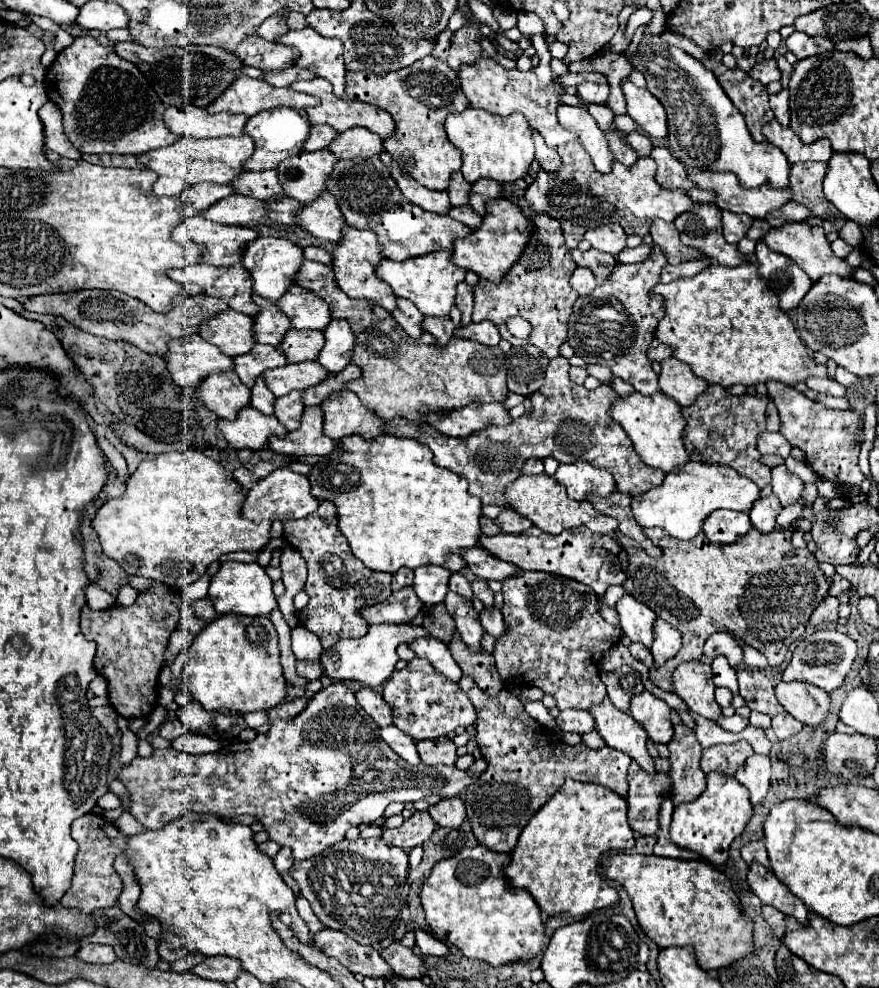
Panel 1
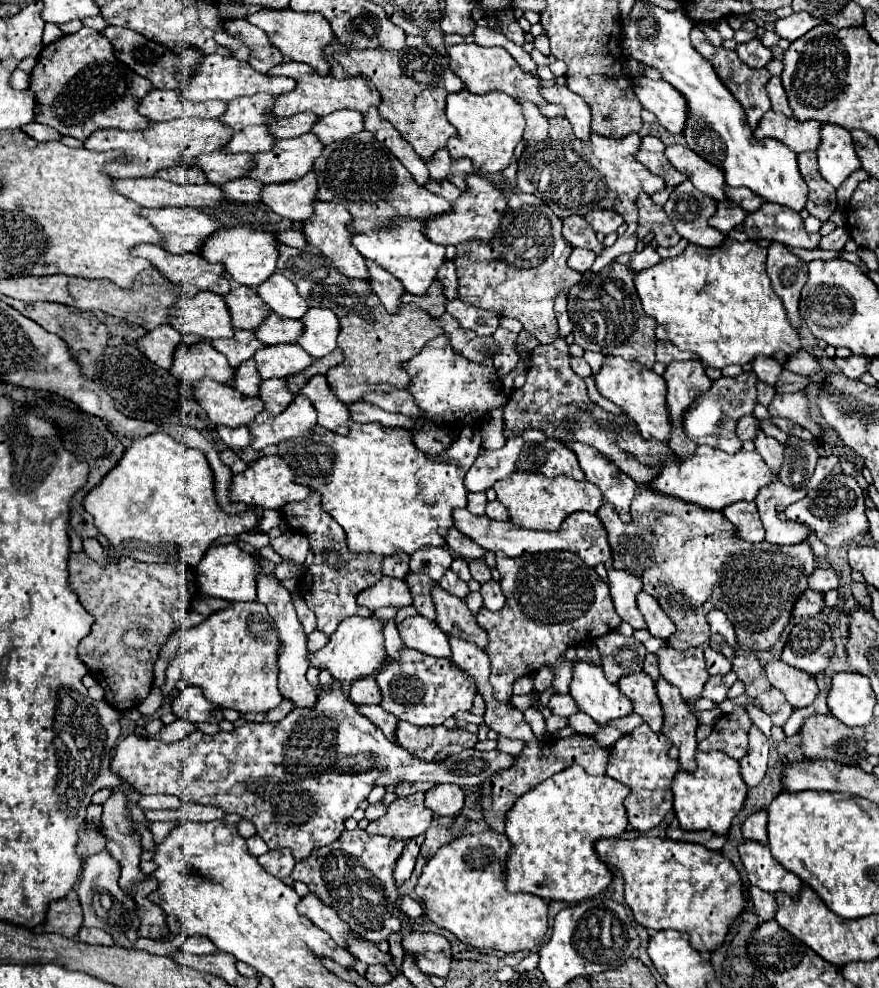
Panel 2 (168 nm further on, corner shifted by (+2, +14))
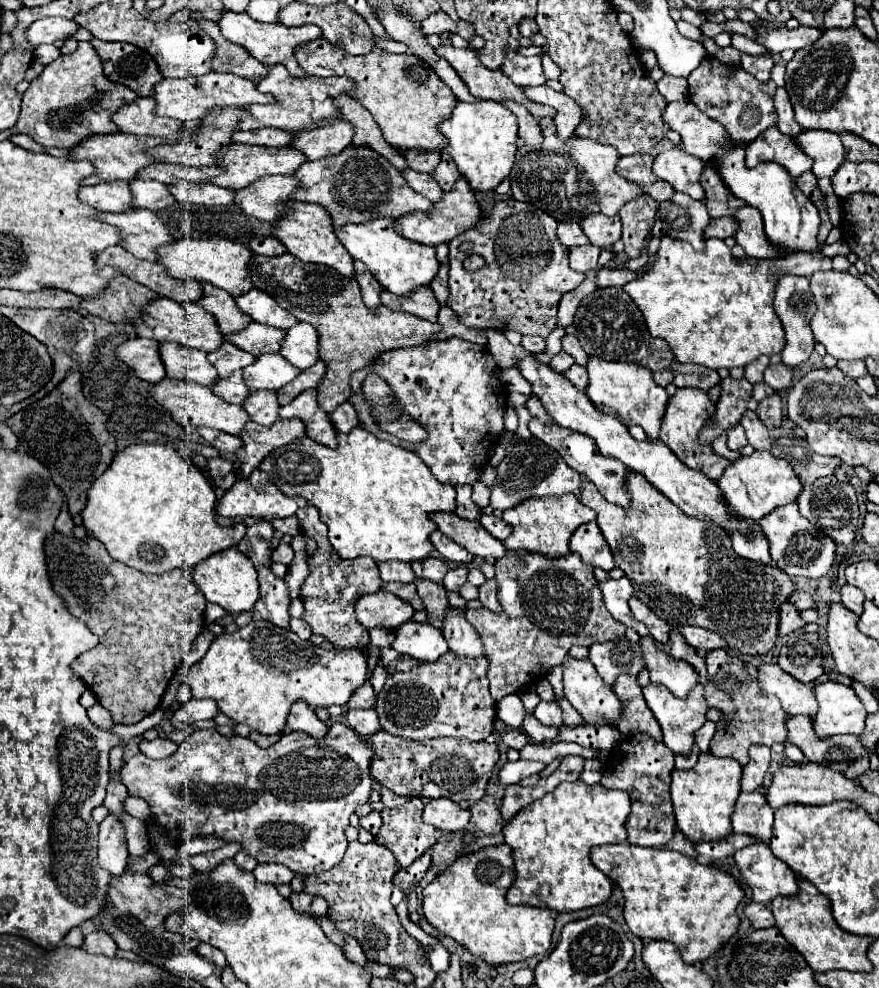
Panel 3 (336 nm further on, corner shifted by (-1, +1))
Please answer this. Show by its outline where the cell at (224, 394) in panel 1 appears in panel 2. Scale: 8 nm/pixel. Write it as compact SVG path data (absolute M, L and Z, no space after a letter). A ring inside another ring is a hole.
M197 343L191 347L181 345L175 353L171 373L179 381L191 385L199 385L205 377L217 383L231 383L235 377L235 369L227 363L227 357L213 349L211 343Z

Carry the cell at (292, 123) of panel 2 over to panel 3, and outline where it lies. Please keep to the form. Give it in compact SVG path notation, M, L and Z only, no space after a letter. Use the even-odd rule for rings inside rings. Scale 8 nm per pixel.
M258 128L252 132L236 130L232 134L232 140L242 144L260 144L260 146L288 146L288 142L292 140L292 134L278 128Z

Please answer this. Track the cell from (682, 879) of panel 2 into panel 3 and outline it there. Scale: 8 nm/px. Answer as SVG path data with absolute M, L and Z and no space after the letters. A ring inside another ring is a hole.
M628 842L612 846L594 846L590 850L590 860L598 870L602 870L614 884L620 886L624 894L624 920L630 932L644 942L648 940L668 940L680 948L684 962L696 964L718 952L728 938L738 930L740 918L736 914L738 904L744 898L744 890L736 878L714 866L704 866L694 858L666 848L642 848Z

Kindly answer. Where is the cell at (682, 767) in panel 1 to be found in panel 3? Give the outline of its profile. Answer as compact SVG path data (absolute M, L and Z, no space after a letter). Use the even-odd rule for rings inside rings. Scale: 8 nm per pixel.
M650 682L648 686L642 688L642 694L648 702L648 708L652 710L652 714L656 716L662 734L664 734L664 744L674 752L674 754L688 754L692 744L694 744L694 732L706 722L706 700L702 696L702 684L696 684L692 688L692 694L688 694L688 698L676 698L670 690L664 690L664 686Z

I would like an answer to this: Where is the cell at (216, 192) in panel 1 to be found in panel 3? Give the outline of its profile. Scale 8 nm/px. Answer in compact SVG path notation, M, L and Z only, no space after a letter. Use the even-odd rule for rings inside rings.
M136 180L130 182L132 190L132 206L134 208L148 208L148 210L162 210L170 200L168 186L156 180Z

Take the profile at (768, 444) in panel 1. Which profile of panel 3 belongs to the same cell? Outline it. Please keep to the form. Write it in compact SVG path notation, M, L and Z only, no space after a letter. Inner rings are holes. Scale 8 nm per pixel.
M734 426L732 430L728 430L728 448L730 450L738 450L746 444L748 444L748 440L746 440L746 434L744 434L742 426Z

